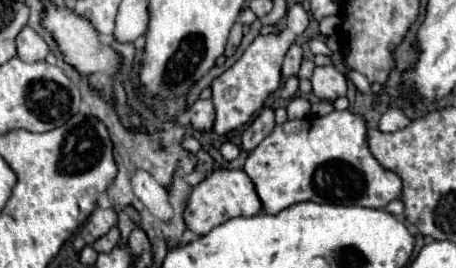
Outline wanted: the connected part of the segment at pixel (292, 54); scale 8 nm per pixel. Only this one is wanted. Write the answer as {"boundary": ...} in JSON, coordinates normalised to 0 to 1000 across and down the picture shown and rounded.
{"boundary":[[[643,160],[625,205],[625,228],[621,228],[621,250],[616,250],[616,272],[621,287],[643,287],[656,272],[656,243],[660,243],[660,175],[651,160]]]}

